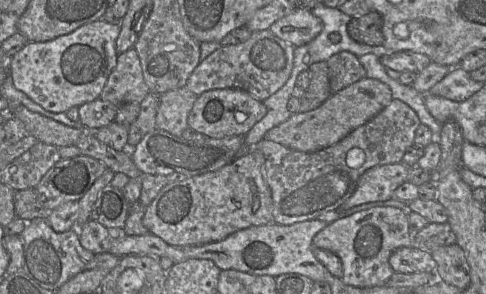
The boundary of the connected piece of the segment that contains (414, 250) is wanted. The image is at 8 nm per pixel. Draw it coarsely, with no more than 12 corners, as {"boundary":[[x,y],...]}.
{"boundary":[[417,247],[395,250],[394,272],[436,271],[430,252]]}

